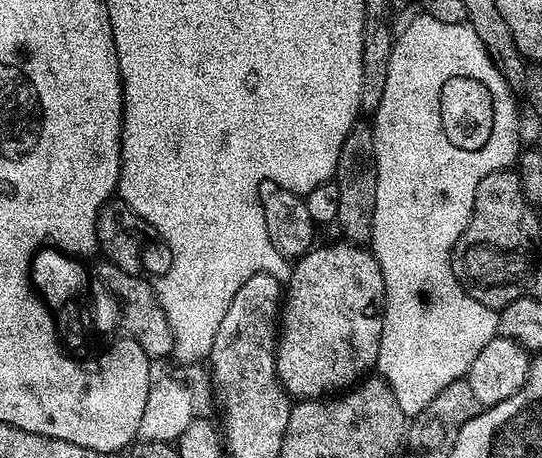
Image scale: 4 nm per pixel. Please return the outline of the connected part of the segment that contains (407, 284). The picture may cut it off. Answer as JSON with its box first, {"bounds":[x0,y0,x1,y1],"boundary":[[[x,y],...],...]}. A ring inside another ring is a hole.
{"bounds":[368,16,520,416],"boundary":[[[419,16],[419,18],[412,19],[403,30],[401,27],[400,33],[395,37],[392,56],[388,64],[388,76],[384,84],[384,96],[372,118],[378,175],[376,176],[376,212],[372,216],[372,232],[368,239],[368,246],[374,259],[380,264],[380,272],[384,276],[384,288],[386,289],[382,316],[382,339],[376,370],[392,388],[396,396],[396,404],[400,404],[400,408],[408,416],[424,412],[424,408],[428,408],[428,404],[432,404],[432,400],[436,400],[436,396],[440,396],[440,392],[444,392],[444,388],[448,388],[452,380],[466,378],[473,360],[498,334],[499,311],[491,310],[489,306],[480,304],[466,295],[466,289],[458,283],[458,278],[454,274],[452,255],[454,246],[460,240],[464,228],[468,228],[468,220],[472,216],[474,193],[476,188],[480,188],[480,180],[484,180],[484,176],[492,176],[492,172],[497,170],[513,167],[520,153],[518,110],[514,107],[514,98],[510,94],[513,94],[511,87],[506,85],[500,72],[492,64],[484,44],[480,44],[480,36],[476,36],[476,32],[466,22],[440,24],[440,20],[435,18]],[[420,70],[456,70],[456,72],[468,70],[472,76],[486,80],[488,86],[420,86]]]}

